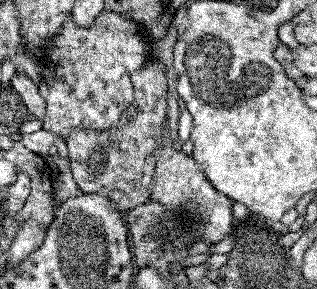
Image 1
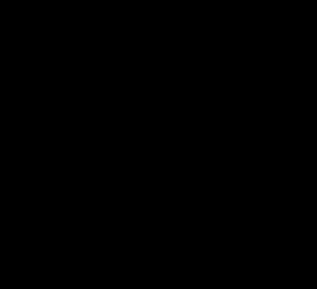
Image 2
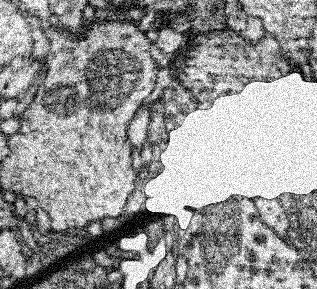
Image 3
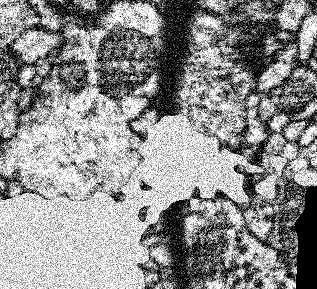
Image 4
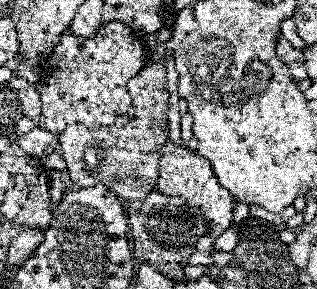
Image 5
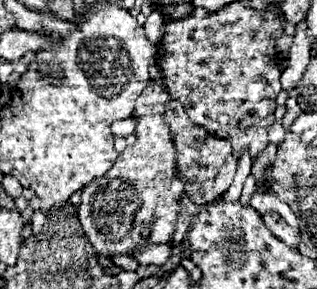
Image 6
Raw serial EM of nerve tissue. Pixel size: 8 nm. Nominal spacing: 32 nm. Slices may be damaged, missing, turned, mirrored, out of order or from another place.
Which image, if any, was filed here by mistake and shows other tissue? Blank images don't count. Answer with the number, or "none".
none

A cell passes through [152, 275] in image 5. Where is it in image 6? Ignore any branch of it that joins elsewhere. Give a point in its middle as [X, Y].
[179, 284]

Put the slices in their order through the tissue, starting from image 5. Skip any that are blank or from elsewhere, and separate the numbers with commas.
5, 1, 3, 4, 6

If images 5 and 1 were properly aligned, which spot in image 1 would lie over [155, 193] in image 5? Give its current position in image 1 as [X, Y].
[153, 201]

